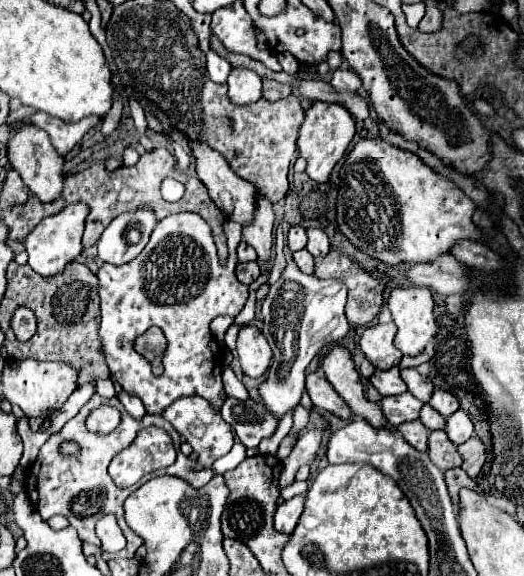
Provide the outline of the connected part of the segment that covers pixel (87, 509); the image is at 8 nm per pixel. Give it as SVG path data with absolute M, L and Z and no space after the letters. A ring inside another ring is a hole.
M93 394L91 400L81 408L81 412L79 412L75 418L71 418L57 434L53 434L53 436L41 446L39 456L37 456L37 460L33 462L31 472L27 474L27 492L29 492L29 498L31 498L31 502L35 504L37 512L41 514L41 518L49 520L49 518L55 516L55 514L65 516L65 518L69 520L69 524L79 532L79 538L81 538L83 542L91 542L91 544L95 544L95 546L101 546L101 540L99 540L97 534L95 534L95 522L97 522L101 516L105 516L107 512L115 512L117 520L119 520L119 526L121 526L121 530L123 530L123 534L125 534L125 538L127 538L127 546L125 546L125 550L121 550L121 552L117 552L117 554L103 552L101 556L103 556L103 560L111 560L111 558L115 558L115 556L119 556L119 558L133 558L135 550L143 544L143 538L141 538L141 536L135 536L135 534L131 532L129 524L125 522L125 510L123 510L125 498L127 498L135 488L139 488L143 482L155 478L155 476L175 476L175 478L185 480L185 482L187 482L189 486L193 486L193 488L203 488L203 486L215 476L215 472L213 472L211 468L201 468L199 472L193 472L193 468L195 468L195 460L191 460L189 456L185 456L185 454L179 450L179 434L177 434L177 430L175 430L167 420L163 420L159 414L145 414L141 420L135 420L135 418L129 416L129 412L123 408L123 404L117 400L117 396L115 396L115 398L103 398L103 396L99 396L99 394ZM101 404L115 406L115 408L121 412L121 424L119 424L111 434L93 434L93 432L89 432L89 430L85 428L85 418L87 418L87 414L89 414L93 408L101 406ZM145 426L159 426L159 428L165 428L165 430L171 434L173 444L175 444L175 448L177 448L177 460L175 460L169 468L165 468L165 470L159 470L159 472L153 472L153 474L143 476L143 478L141 478L137 484L133 484L131 488L117 488L117 486L113 484L113 480L109 478L107 466L109 466L109 462L111 462L123 448L127 448L127 446L135 440L137 432L139 432L141 428L145 428ZM63 442L75 442L75 444L79 446L79 456L65 456L65 454L61 454L59 448L61 448Z

